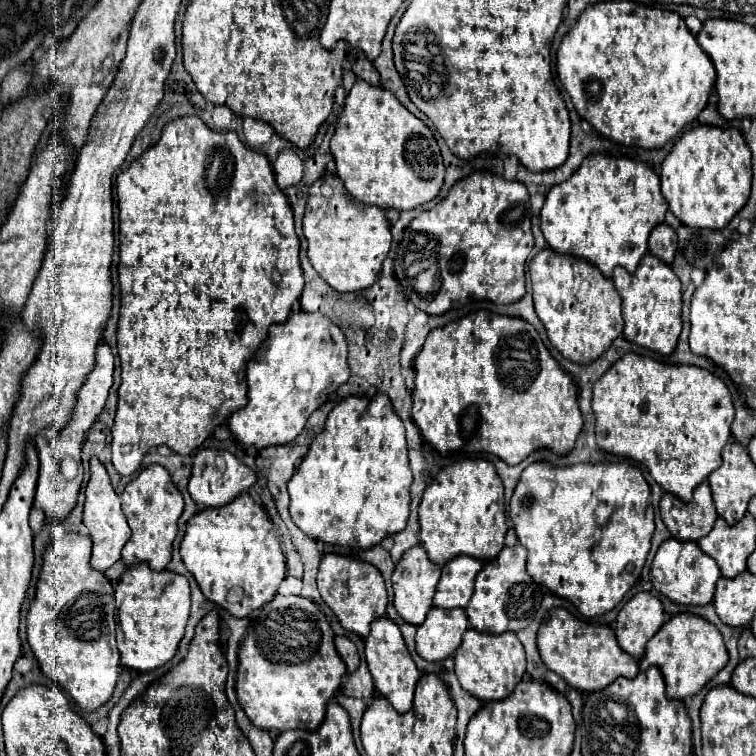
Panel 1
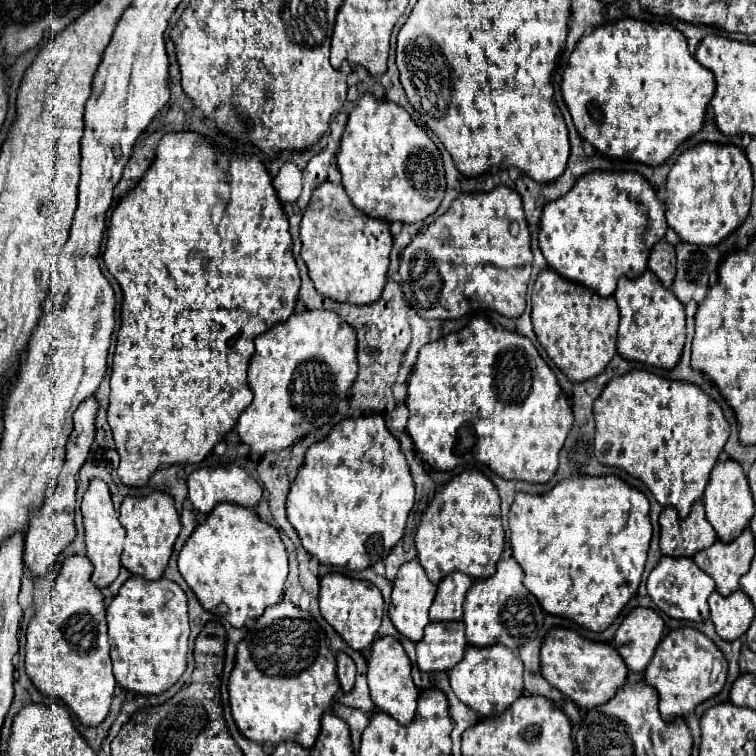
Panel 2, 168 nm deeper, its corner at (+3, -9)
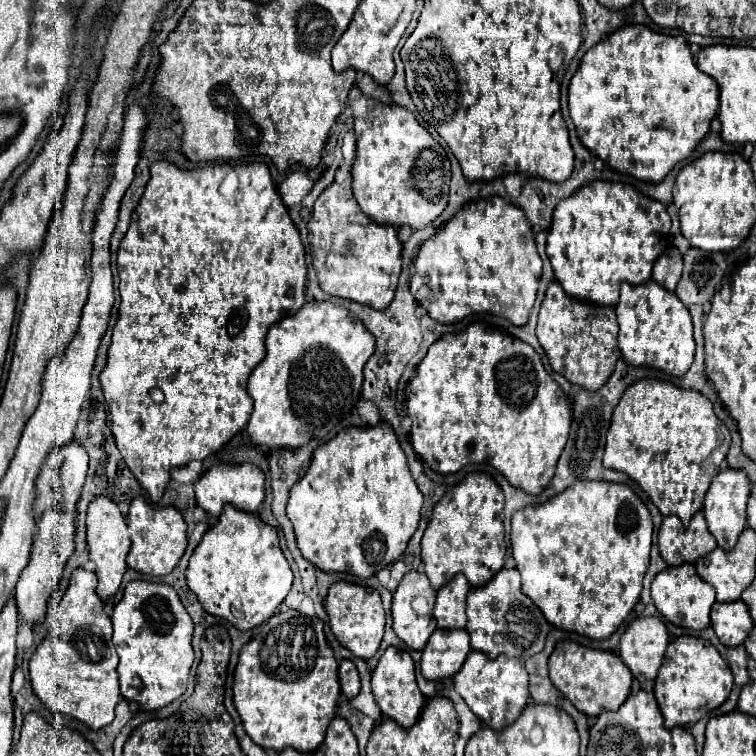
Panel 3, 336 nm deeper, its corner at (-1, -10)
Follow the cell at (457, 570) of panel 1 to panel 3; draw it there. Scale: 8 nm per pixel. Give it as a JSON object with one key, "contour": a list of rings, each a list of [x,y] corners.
{"contour":[[[456,574],[448,584],[438,590],[434,616],[438,628],[464,628],[466,626],[466,594],[470,592],[470,582],[464,574]]]}

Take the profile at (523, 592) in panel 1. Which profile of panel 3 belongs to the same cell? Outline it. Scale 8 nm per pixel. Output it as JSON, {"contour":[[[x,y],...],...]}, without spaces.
{"contour":[[[502,568],[494,574],[494,578],[478,588],[472,588],[466,600],[468,624],[466,630],[470,634],[472,650],[484,652],[490,658],[500,654],[528,658],[538,654],[544,648],[550,624],[540,612],[540,608],[520,590],[520,574],[516,568]]]}

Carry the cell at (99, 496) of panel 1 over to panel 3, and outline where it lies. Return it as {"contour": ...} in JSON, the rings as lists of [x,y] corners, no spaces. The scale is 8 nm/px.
{"contour":[[[96,496],[90,504],[88,504],[88,518],[86,518],[86,526],[88,526],[88,554],[90,560],[96,564],[96,576],[98,576],[98,596],[102,600],[112,598],[122,582],[122,574],[126,572],[126,556],[130,550],[130,538],[126,532],[126,522],[116,506],[116,502],[108,496]]]}

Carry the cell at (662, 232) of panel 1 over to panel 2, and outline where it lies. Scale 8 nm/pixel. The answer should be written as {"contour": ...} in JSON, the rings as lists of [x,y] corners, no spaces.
{"contour":[[[666,239],[658,241],[650,253],[648,269],[660,279],[664,287],[672,287],[674,275],[676,275],[676,251],[674,245],[670,245]]]}

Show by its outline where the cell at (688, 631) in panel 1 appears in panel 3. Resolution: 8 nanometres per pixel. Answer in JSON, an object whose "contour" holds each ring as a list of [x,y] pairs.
{"contour":[[[696,636],[676,638],[674,642],[668,644],[664,662],[654,682],[654,694],[660,712],[664,716],[664,726],[676,728],[676,726],[688,726],[686,722],[698,722],[728,698],[732,686],[734,686],[734,676],[728,662],[708,640]]]}

